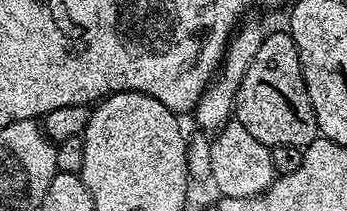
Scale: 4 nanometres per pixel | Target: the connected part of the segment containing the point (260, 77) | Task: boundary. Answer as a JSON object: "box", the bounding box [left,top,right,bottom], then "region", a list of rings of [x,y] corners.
{"box":[234,30,320,149],"region":[[[287,30],[265,34],[262,45],[258,45],[258,53],[254,53],[254,61],[250,61],[250,69],[246,69],[246,77],[242,77],[242,85],[236,94],[234,119],[246,125],[246,130],[269,149],[274,145],[303,149],[320,135],[302,73],[302,61]]]}

